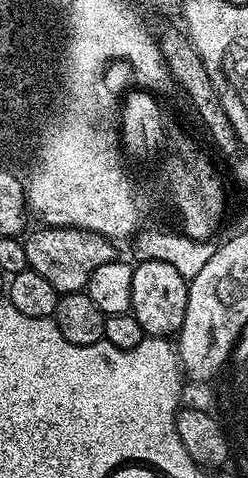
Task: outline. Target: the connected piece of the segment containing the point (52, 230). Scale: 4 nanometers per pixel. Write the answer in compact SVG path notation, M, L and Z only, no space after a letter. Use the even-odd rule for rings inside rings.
M54 225L37 229L25 241L25 261L28 268L33 269L51 287L57 289L58 294L82 292L88 286L91 275L103 267L103 263L115 260L115 250L104 239L103 234L93 229L83 229L68 225Z

